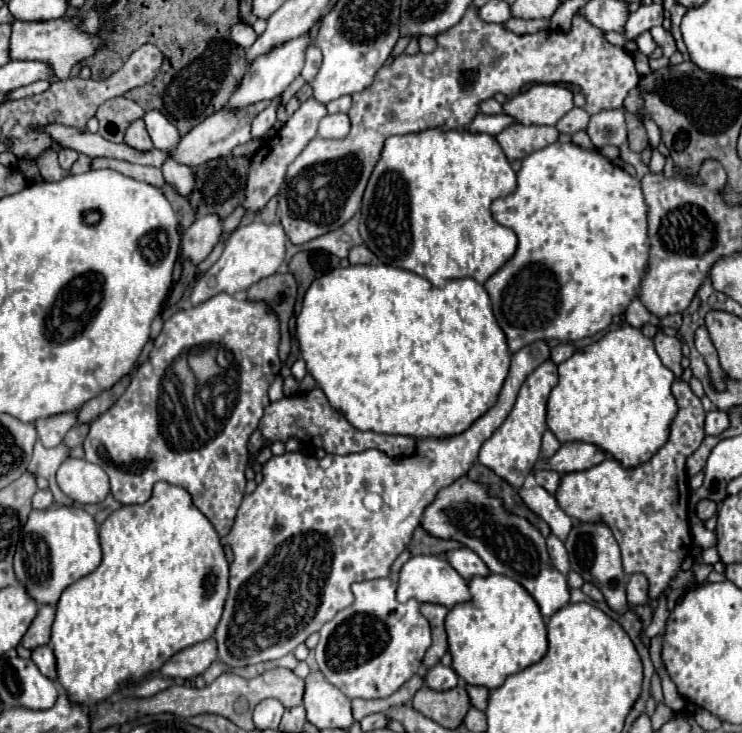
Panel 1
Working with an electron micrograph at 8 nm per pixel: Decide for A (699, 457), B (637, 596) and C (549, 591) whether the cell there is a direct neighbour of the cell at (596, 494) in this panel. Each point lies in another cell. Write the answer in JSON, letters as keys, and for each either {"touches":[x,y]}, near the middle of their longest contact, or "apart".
{"A":{"touches":[691,454]},"B":{"touches":[647,583]},"C":"apart"}

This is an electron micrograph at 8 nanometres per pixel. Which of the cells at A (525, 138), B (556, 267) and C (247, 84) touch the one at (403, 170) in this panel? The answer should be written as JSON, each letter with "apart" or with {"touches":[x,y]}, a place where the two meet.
{"A":{"touches":[502,150]},"B":{"touches":[504,226]},"C":"apart"}

